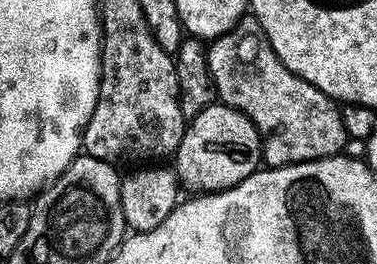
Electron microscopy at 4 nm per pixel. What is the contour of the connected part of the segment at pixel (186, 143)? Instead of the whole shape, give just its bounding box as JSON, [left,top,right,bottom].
[173,103,263,193]

